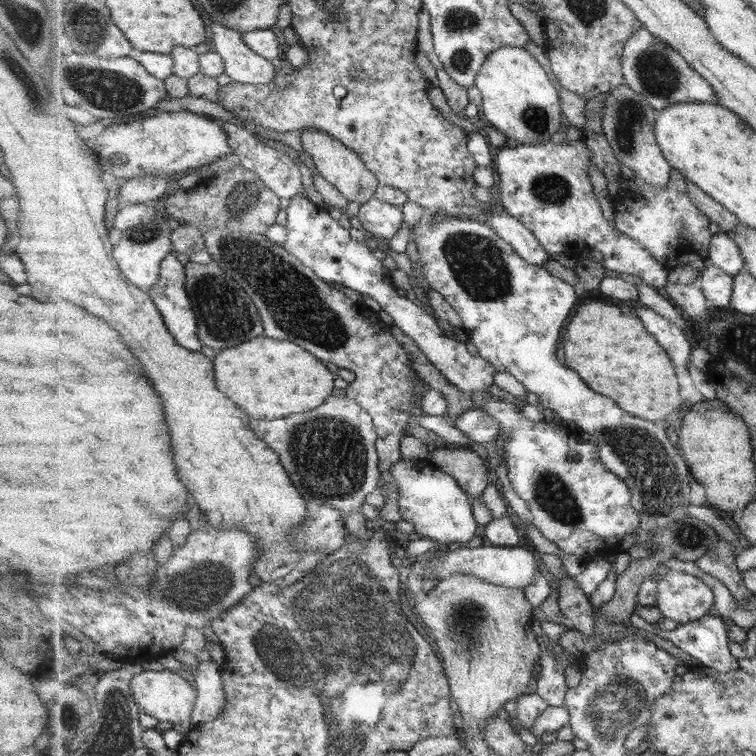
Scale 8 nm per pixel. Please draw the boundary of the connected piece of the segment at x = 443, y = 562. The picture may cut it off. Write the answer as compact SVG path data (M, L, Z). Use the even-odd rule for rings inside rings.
M489 545L474 548L463 548L459 547L456 551L447 553L444 557L433 558L431 560L426 560L417 562L413 564L413 571L415 574L421 576L423 580L426 580L427 577L434 579L435 577L440 578L440 580L449 578L455 573L471 573L479 578L482 578L484 581L489 583L496 584L497 586L504 586L505 588L527 588L530 584L533 584L533 581L538 577L538 574L541 571L545 571L543 568L540 568L539 556L535 556L532 548L526 548L525 545L519 547L502 547L499 545Z

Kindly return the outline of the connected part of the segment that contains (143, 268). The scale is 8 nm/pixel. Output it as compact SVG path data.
M161 214L151 222L141 225L140 228L128 229L122 233L121 239L114 248L114 257L118 261L123 275L147 292L161 278L163 259L174 251L172 244L174 230L171 230L171 226L169 226L169 218L167 214Z

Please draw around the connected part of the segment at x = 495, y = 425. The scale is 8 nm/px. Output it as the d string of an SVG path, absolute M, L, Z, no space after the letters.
M484 409L467 410L459 418L453 420L454 425L474 442L491 442L497 440L500 424Z

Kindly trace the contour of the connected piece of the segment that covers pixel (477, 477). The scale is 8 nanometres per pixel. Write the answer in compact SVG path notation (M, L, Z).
M443 446L430 451L429 460L450 474L471 498L480 498L491 484L489 470L477 452L464 446Z

